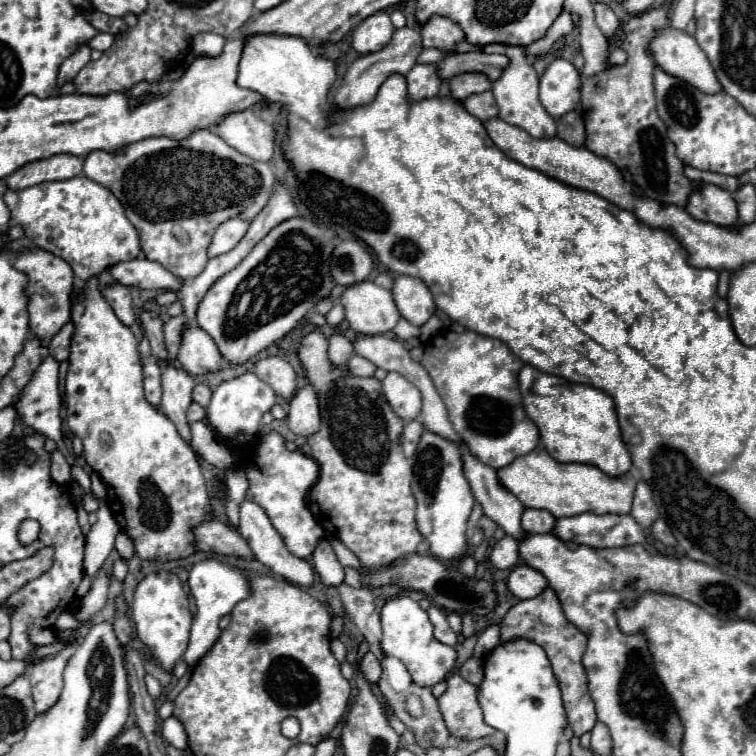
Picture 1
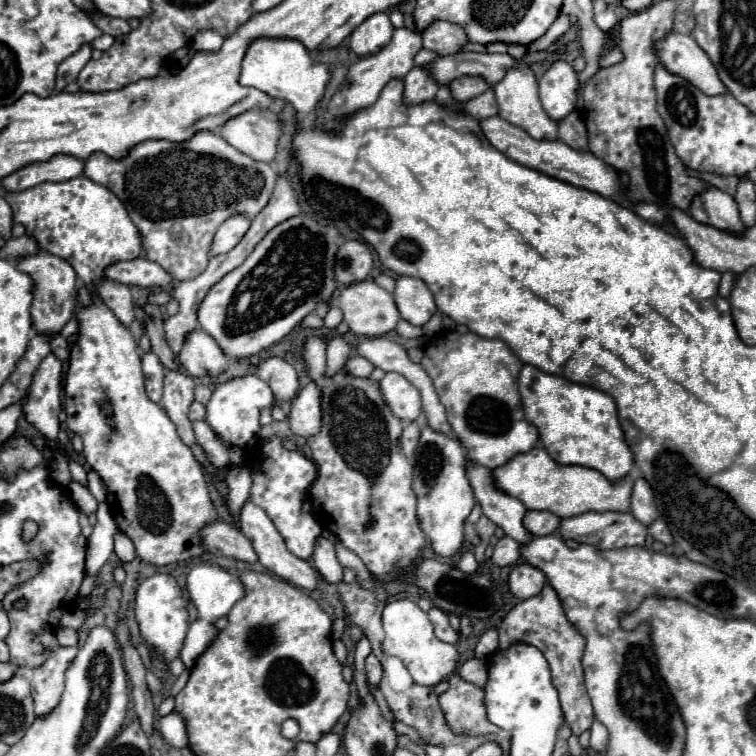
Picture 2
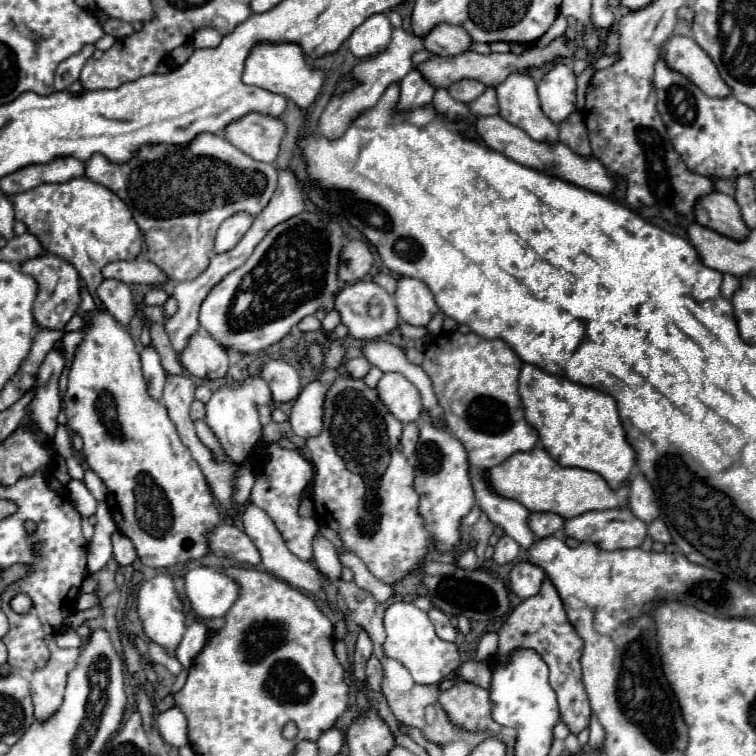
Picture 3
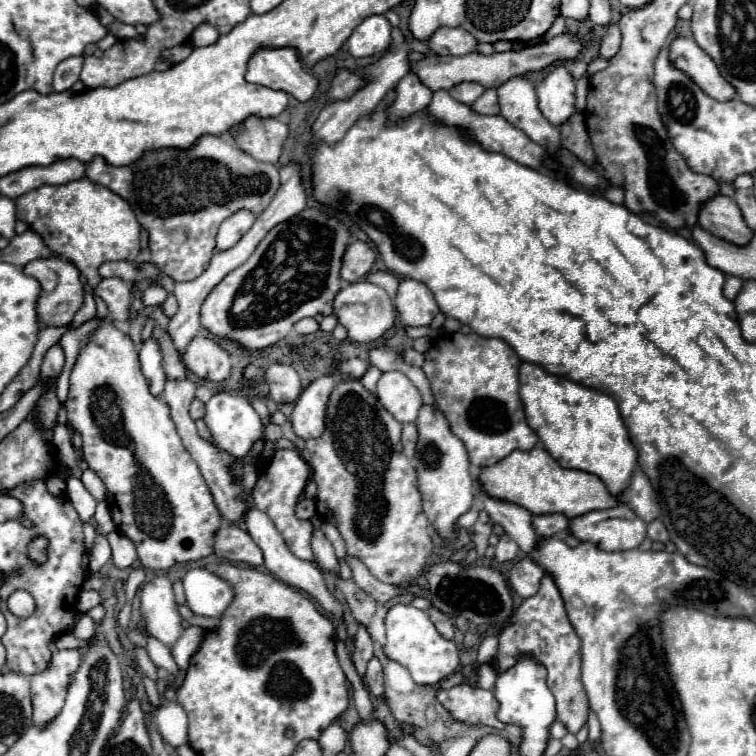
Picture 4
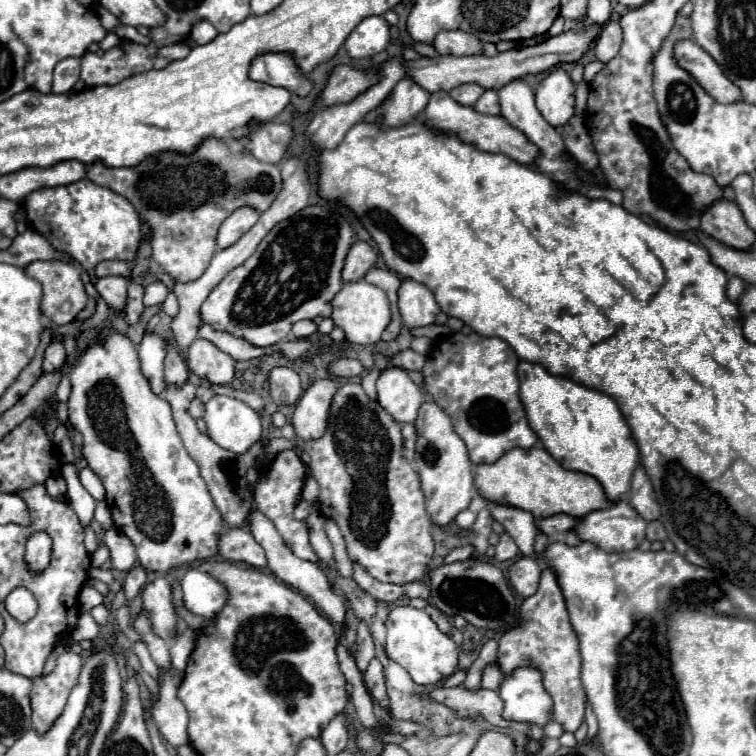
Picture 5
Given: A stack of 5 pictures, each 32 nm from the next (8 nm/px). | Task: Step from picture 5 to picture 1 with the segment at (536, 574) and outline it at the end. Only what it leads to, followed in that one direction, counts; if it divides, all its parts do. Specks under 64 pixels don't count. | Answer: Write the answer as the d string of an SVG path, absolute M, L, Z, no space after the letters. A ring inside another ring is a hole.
M520 564L520 566L512 568L512 572L508 576L508 588L520 600L538 596L546 586L548 586L546 578L538 570L530 568L528 564Z

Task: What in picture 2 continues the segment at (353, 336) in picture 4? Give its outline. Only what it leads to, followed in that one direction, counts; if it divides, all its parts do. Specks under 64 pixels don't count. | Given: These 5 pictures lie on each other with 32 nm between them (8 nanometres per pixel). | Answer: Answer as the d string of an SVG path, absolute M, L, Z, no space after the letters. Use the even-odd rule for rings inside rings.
M362 280L362 282L346 286L342 290L342 294L336 298L336 304L342 310L344 322L348 324L348 328L354 336L362 336L362 338L382 336L382 334L394 330L400 320L398 308L394 304L394 296L390 292L386 292L384 288L380 288L374 280Z

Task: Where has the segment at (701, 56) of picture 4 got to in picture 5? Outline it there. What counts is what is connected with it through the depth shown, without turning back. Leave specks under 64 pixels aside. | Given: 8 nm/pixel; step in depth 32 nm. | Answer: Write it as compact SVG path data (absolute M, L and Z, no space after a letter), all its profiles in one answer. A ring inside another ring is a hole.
M694 40L678 42L674 54L678 64L684 70L688 70L714 100L722 104L732 104L742 100L740 88L724 76L716 60L712 60L712 56L708 56L708 52L704 52L704 48L700 48Z

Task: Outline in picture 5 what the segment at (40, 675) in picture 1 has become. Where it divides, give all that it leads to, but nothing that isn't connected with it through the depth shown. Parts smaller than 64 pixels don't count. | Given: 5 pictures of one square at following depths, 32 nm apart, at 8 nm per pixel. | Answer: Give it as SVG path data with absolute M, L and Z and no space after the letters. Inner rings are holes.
M64 652L58 658L56 668L48 676L34 678L30 692L32 724L38 734L46 734L56 718L62 714L72 688L78 682L82 670L82 658L72 652Z

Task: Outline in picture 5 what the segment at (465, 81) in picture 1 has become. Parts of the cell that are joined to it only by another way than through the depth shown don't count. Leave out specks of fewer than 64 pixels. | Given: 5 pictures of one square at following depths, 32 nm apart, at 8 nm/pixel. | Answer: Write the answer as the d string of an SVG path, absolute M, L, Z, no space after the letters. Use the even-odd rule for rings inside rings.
M462 84L454 90L450 90L448 94L462 106L474 106L476 100L482 96L482 92L484 92L484 88L480 88L478 84Z

